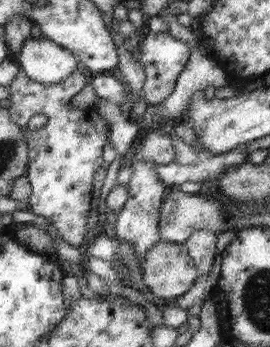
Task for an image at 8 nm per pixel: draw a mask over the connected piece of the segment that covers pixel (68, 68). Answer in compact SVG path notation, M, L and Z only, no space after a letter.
M44 35L26 38L16 60L28 78L46 85L67 80L79 68L77 55Z

